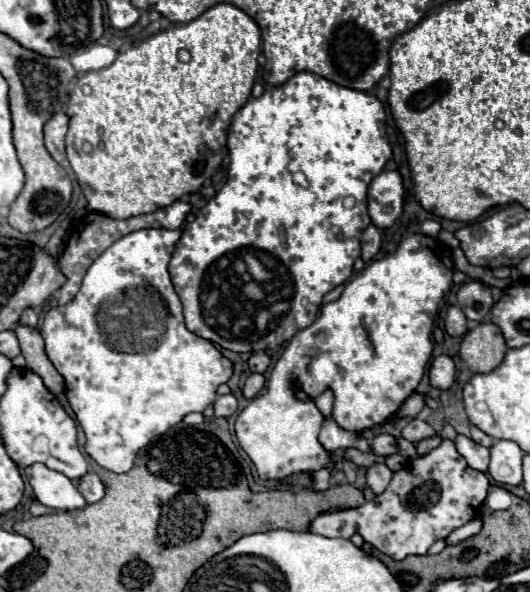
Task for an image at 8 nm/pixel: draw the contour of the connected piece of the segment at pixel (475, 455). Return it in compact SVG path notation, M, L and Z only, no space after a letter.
M462 434L456 436L454 444L456 444L456 450L466 458L468 466L472 466L474 470L480 470L480 472L488 470L488 462L490 462L488 448L472 442L468 436L462 436Z

